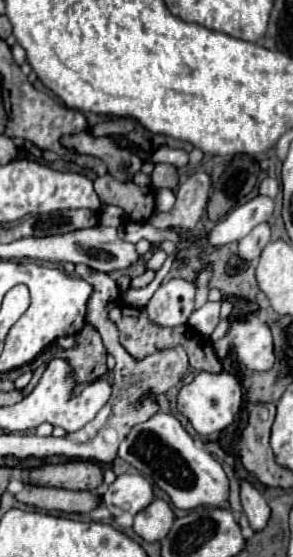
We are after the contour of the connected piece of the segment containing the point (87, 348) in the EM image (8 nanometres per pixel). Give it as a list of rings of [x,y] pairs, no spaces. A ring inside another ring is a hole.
[[[90,323],[82,327],[82,331],[76,335],[76,347],[62,351],[62,357],[70,361],[70,365],[76,369],[76,381],[88,383],[106,373],[106,347],[102,343],[102,337],[98,329]]]

